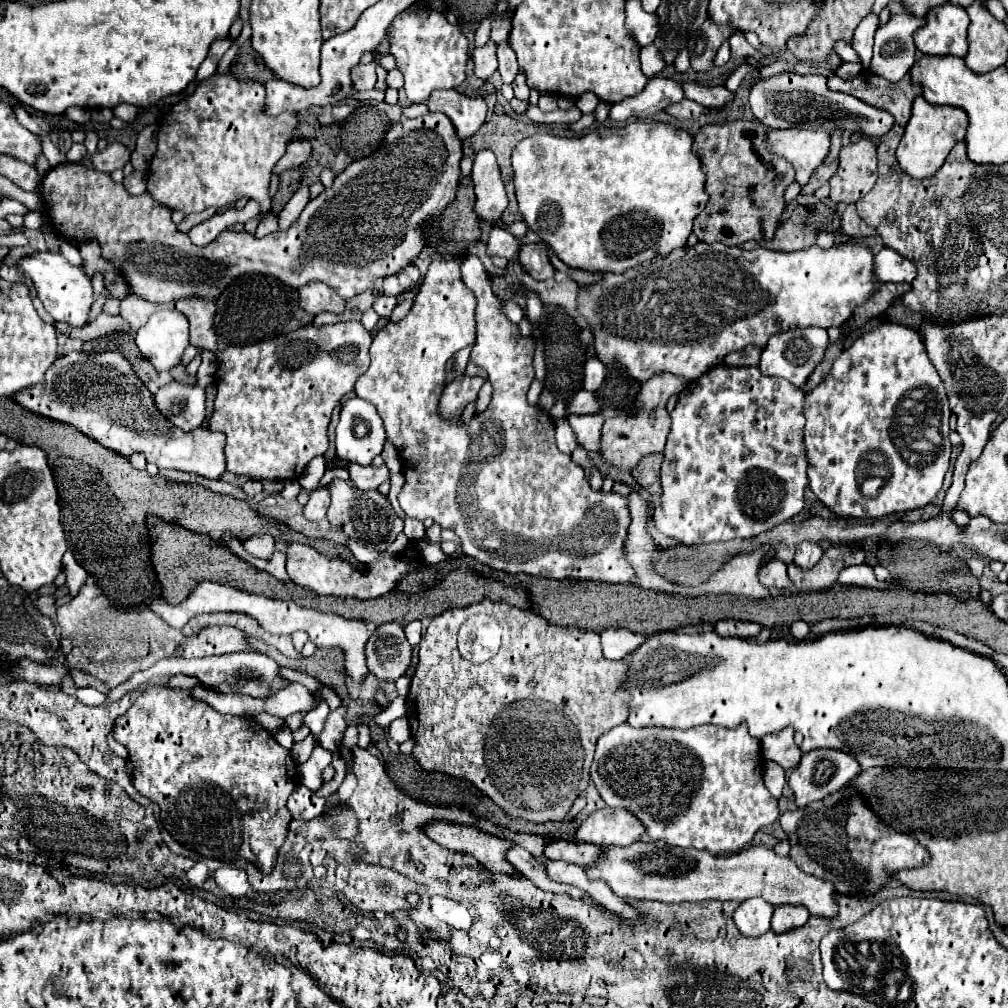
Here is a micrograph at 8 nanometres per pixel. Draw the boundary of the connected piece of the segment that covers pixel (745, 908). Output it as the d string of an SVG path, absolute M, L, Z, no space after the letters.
M748 899L742 901L740 907L734 911L734 923L746 937L758 937L770 931L770 919L774 913L774 905L766 903L764 899Z

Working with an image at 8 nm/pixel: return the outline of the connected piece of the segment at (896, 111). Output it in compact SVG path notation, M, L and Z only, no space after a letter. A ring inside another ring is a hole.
M862 71L854 79L842 79L834 73L828 77L828 89L854 95L874 107L890 111L896 123L902 127L910 119L912 101L922 95L920 85L912 83L910 77L904 77L898 83L888 83L872 71Z

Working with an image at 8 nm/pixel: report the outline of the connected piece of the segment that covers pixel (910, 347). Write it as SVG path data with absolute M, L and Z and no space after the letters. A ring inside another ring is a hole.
M890 321L876 325L854 339L854 343L836 357L828 375L822 377L822 383L806 393L804 445L812 493L842 519L878 519L932 503L950 465L950 415L944 383L928 359L926 345L918 331Z

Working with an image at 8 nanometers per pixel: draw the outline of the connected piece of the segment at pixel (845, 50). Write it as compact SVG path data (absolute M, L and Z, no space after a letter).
M836 41L834 43L834 51L844 61L856 61L856 55L852 55L852 47L846 41Z

